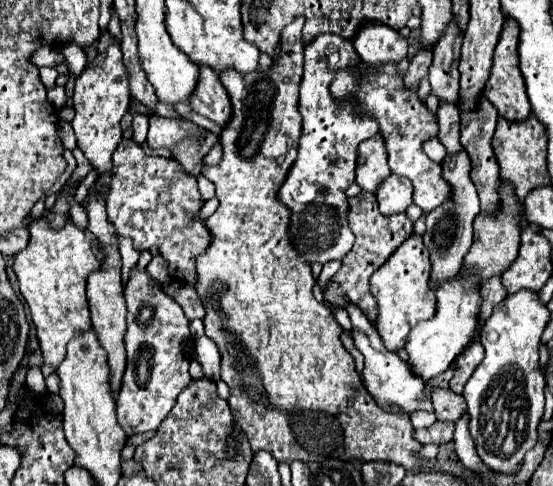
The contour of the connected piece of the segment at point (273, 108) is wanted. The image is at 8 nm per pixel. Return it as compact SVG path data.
M295 18L289 26L285 26L281 30L281 52L279 56L273 60L273 66L267 72L261 70L253 70L247 74L241 72L233 72L233 68L227 68L219 78L221 84L225 86L233 112L231 112L231 120L223 126L221 132L221 146L223 146L223 158L217 166L203 166L201 174L211 180L215 184L215 198L219 200L219 208L215 210L213 216L209 216L205 220L205 226L209 228L209 234L213 236L209 248L197 256L197 284L195 284L195 292L197 296L201 296L201 302L205 304L205 334L207 338L211 338L221 354L221 380L229 386L231 390L231 398L229 398L229 406L235 414L235 426L239 430L245 432L251 450L265 450L269 452L275 460L281 462L293 462L293 460L303 460L303 462L323 462L327 458L337 458L337 460L347 460L351 462L369 462L369 460L391 460L395 464L401 464L403 468L413 468L417 464L417 456L413 454L415 450L421 448L421 444L413 438L413 426L407 414L399 412L397 408L393 412L385 412L371 396L369 392L365 392L365 386L361 384L359 374L355 372L355 362L353 356L345 350L343 342L341 342L341 326L337 324L337 320L333 318L331 310L325 308L321 302L315 300L313 296L313 284L315 278L311 276L311 264L309 260L305 260L305 256L301 256L293 246L291 246L291 236L289 236L289 220L291 214L287 208L283 208L283 204L277 200L277 192L289 172L289 168L293 166L295 158L297 158L297 148L299 148L299 136L301 136L301 114L299 114L299 82L303 76L303 42L301 42L301 28L303 28L305 18Z

